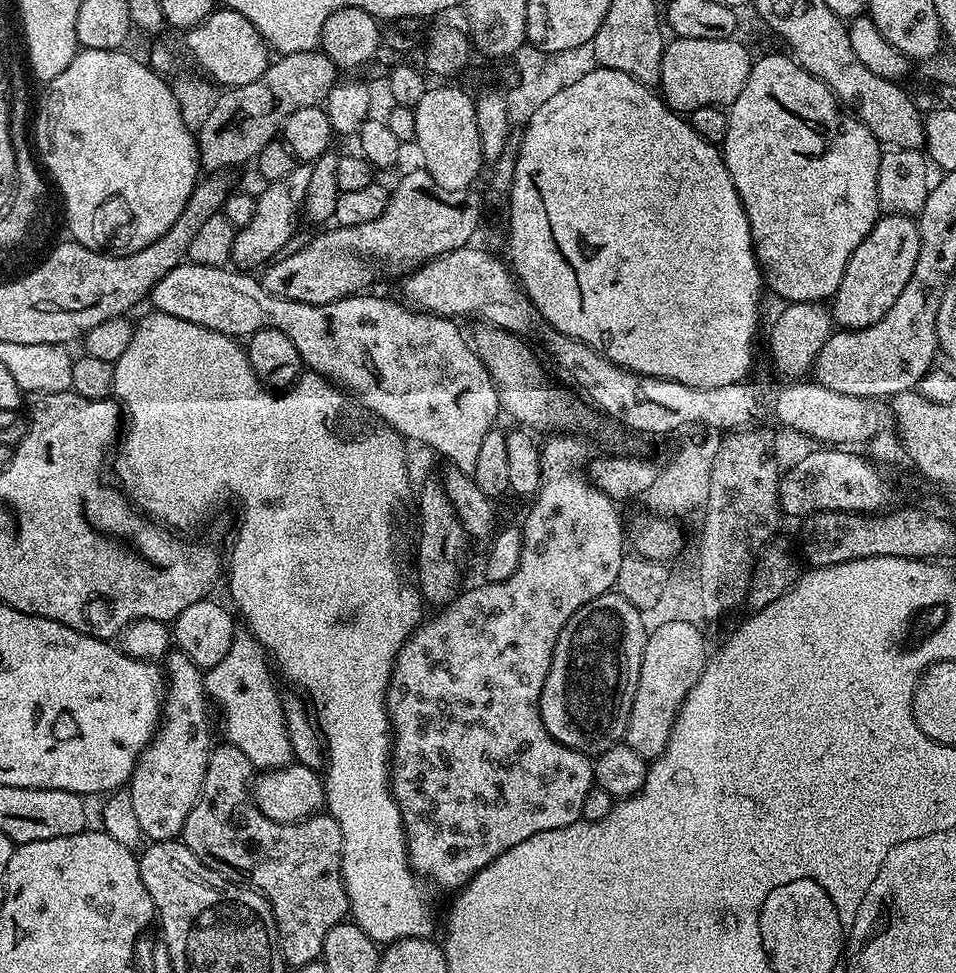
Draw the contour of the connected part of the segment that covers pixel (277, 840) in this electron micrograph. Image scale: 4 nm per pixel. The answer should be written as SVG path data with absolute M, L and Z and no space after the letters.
M229 742L217 743L208 759L208 773L198 802L190 810L184 823L182 843L206 866L210 866L210 870L222 873L229 880L247 881L261 896L265 896L268 905L272 907L273 921L282 920L282 930L278 934L283 936L286 945L312 942L316 944L316 949L324 951L324 946L318 946L318 942L322 942L320 941L322 928L314 922L314 918L310 918L310 914L314 914L312 910L316 906L316 898L340 898L340 913L347 917L350 912L348 892L344 888L344 876L340 873L344 853L342 830L336 825L336 819L330 815L323 817L324 824L320 824L321 817L316 814L309 816L307 820L298 820L294 824L279 824L266 818L266 814L262 814L262 810L257 807L251 809L252 821L249 824L224 824L224 804L220 800L251 801L250 781L253 776L254 769L250 758L238 746Z

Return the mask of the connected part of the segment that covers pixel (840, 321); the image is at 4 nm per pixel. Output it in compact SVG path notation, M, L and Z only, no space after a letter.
M881 215L864 241L858 246L842 274L836 295L831 297L830 311L835 327L840 330L865 328L878 322L898 302L898 294L906 290L914 262L920 253L920 230L911 216Z

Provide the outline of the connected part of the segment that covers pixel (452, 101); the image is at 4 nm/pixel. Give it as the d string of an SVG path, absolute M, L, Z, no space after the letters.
M425 87L422 102L415 107L414 126L416 127L415 147L420 147L420 156L424 159L423 171L432 175L432 184L437 189L445 188L448 192L464 192L480 176L480 167L486 164L482 154L482 138L478 134L476 101L467 96L460 88Z

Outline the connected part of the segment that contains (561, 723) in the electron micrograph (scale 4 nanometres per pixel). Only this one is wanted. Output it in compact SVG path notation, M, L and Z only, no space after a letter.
M616 590L599 596L597 600L591 600L572 615L558 638L550 674L546 674L546 682L540 695L540 717L546 730L558 742L576 752L583 752L589 758L595 758L610 750L610 746L623 741L630 718L630 706L638 690L644 643L648 640L643 618L641 610Z

